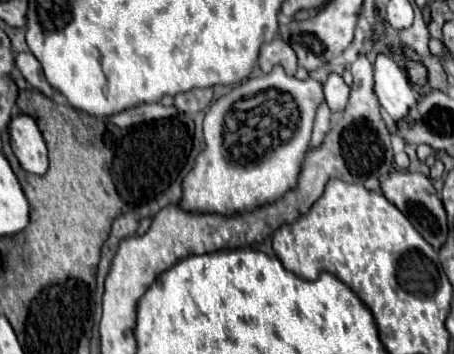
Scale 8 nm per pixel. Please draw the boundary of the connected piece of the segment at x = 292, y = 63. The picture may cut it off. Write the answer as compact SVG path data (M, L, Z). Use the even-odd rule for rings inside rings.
M276 37L270 43L264 43L260 49L258 61L260 61L260 67L264 73L272 71L274 65L282 65L288 75L294 75L298 69L298 57L296 57L294 49L282 37Z

